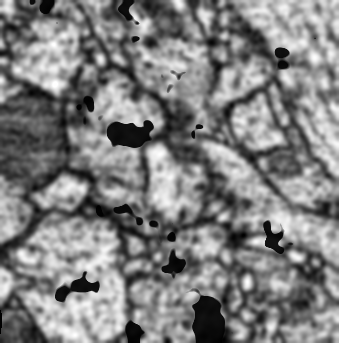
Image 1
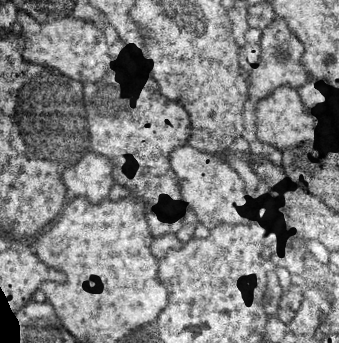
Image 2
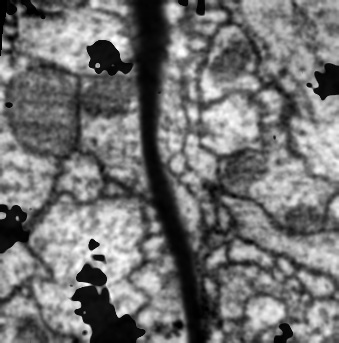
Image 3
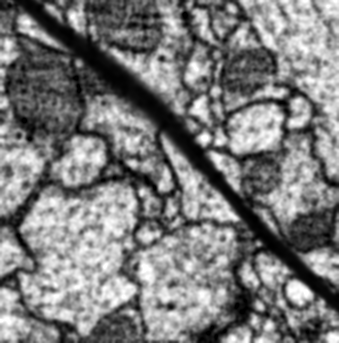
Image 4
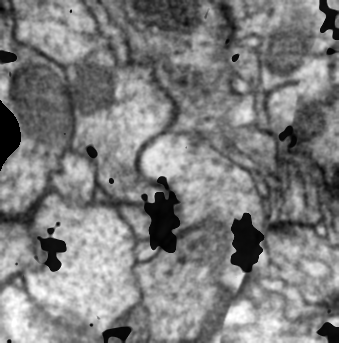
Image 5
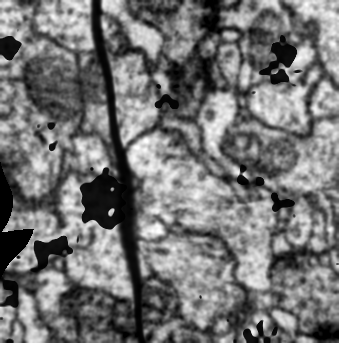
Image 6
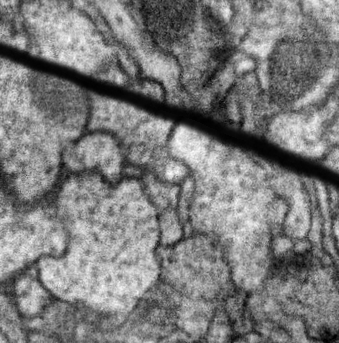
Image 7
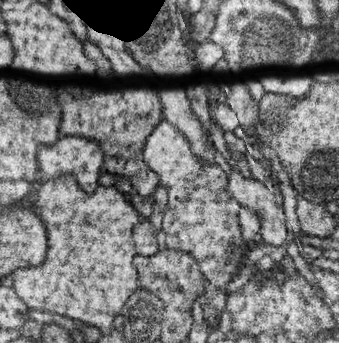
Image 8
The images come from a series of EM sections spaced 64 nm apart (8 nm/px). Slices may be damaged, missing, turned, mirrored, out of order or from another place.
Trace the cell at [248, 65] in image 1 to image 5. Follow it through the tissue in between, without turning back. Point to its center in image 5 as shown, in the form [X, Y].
[288, 55]

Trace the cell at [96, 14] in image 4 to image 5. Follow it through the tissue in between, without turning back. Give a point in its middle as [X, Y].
[175, 16]

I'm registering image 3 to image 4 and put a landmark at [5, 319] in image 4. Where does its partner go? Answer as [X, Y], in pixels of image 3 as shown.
[18, 325]

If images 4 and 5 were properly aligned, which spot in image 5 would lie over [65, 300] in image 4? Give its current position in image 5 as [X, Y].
[72, 304]

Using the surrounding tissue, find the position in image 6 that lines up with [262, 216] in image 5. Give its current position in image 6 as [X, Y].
[277, 220]

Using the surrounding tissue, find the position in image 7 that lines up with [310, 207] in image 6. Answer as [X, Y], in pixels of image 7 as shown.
[308, 200]

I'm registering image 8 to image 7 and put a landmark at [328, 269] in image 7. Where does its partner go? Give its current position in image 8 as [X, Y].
[305, 275]

